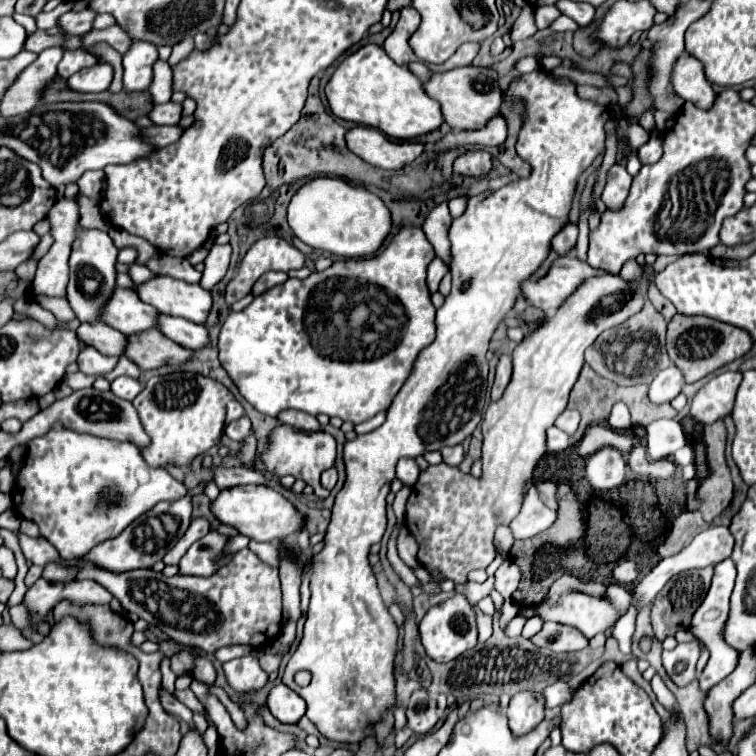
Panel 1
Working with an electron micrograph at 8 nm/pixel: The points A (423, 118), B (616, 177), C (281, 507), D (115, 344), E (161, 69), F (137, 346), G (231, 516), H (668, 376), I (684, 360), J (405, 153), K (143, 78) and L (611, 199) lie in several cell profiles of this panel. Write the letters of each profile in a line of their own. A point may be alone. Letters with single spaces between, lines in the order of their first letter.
A
B L
C G
D
E
F
H
I
J
K

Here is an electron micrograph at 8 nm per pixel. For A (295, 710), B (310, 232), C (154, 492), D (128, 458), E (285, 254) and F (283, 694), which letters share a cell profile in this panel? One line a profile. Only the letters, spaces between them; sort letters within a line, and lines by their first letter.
A F
B
C D
E

